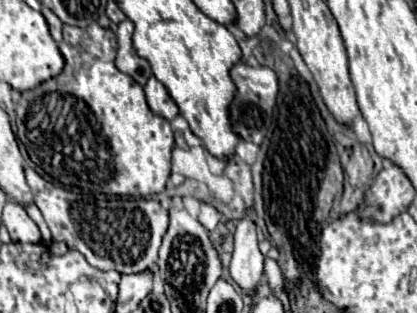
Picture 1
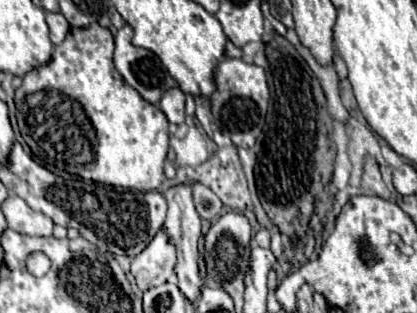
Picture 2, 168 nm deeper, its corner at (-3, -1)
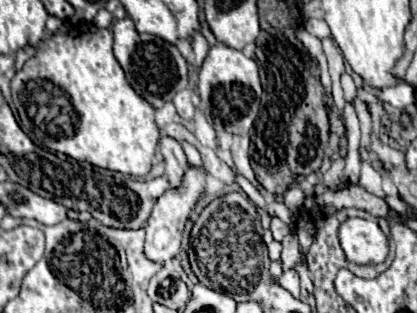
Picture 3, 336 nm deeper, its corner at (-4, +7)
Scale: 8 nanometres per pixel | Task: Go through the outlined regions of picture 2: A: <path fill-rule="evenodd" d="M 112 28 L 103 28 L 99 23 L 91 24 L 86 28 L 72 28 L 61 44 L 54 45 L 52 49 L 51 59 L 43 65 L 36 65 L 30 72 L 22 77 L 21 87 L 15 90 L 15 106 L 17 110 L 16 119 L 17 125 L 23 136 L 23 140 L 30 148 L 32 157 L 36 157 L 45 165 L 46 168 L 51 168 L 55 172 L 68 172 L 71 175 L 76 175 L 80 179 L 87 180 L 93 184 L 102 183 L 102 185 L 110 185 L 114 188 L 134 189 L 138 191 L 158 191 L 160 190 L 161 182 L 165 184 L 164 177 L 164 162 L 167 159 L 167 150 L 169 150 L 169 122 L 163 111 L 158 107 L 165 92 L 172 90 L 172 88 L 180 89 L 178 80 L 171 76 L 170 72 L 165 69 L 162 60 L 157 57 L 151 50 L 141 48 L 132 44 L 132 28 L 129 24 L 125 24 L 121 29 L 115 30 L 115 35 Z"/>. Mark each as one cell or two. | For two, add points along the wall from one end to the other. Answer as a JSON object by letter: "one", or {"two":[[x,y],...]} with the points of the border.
{"A":{"two":[[114,36],[114,67],[144,99],[157,107]]}}

